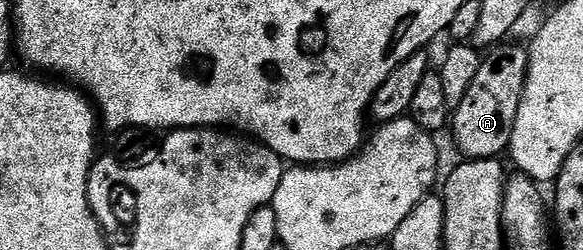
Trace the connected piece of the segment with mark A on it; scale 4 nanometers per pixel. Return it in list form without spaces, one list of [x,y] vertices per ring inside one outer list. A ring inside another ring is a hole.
[[[503,42],[487,51],[482,65],[464,94],[464,102],[452,112],[454,140],[461,154],[468,160],[493,160],[501,157],[510,147],[512,130],[516,126],[516,114],[526,85],[526,71],[530,54],[525,47]]]

